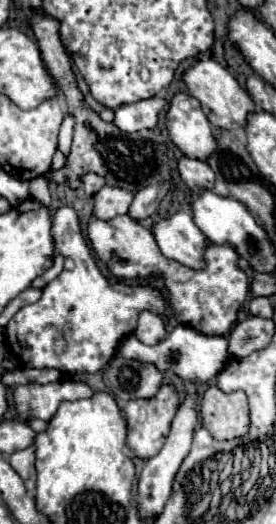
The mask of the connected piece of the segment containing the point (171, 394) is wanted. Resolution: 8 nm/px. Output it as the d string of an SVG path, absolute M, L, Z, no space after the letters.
M161 386L159 392L149 400L129 400L123 408L123 416L127 420L127 444L139 458L153 458L161 446L165 444L165 438L169 434L173 416L179 408L179 396L175 386Z

